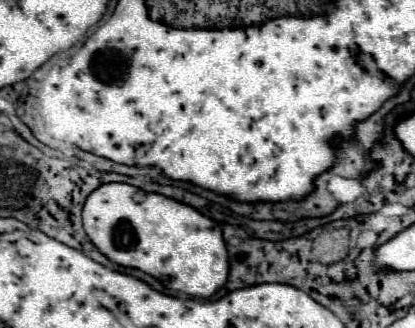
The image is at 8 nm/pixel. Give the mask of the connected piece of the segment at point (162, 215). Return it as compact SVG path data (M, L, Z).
M107 183L87 197L83 227L91 243L109 261L139 269L159 279L167 289L205 299L227 281L229 259L221 227L175 199L145 193L127 183Z

